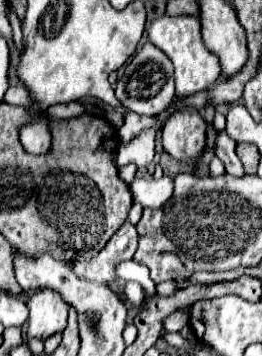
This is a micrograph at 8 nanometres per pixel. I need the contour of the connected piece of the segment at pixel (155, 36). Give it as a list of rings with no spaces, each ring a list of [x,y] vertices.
[[[159,16],[149,26],[149,40],[163,50],[175,66],[175,96],[187,98],[211,88],[219,76],[221,66],[215,54],[211,54],[201,40],[201,22],[195,16]]]

